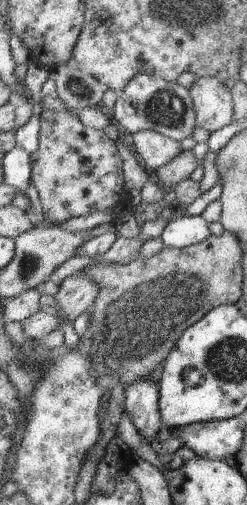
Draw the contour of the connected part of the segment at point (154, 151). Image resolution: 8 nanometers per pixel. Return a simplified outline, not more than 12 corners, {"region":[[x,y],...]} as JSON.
{"region":[[156,130],[132,135],[136,155],[154,173],[182,147]]}

